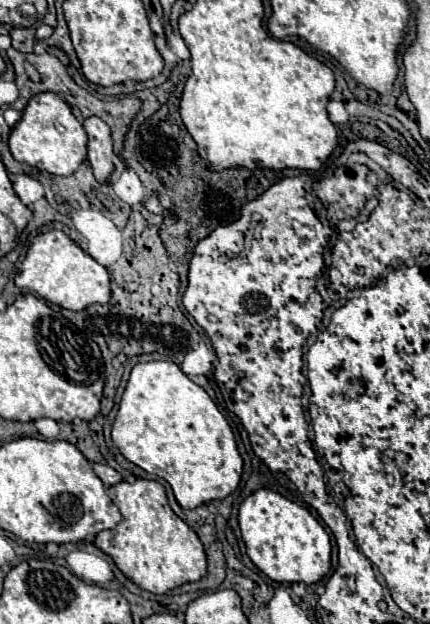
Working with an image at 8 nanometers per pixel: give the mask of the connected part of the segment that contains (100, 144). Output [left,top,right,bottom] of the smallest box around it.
[84,116,114,182]

